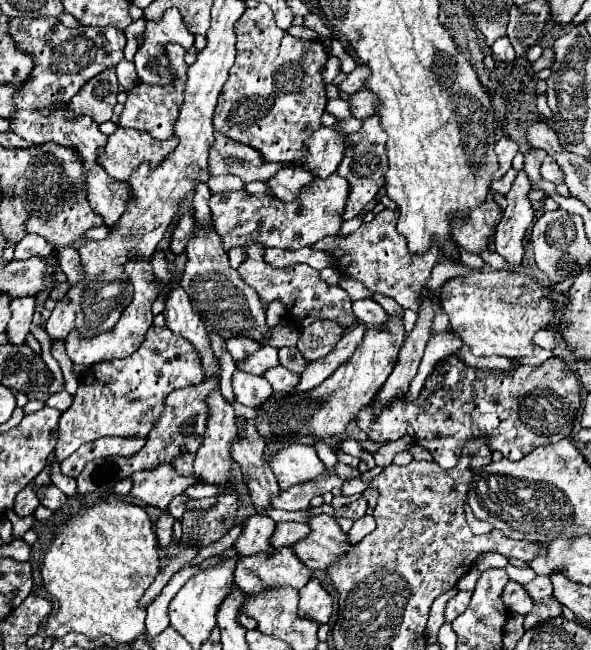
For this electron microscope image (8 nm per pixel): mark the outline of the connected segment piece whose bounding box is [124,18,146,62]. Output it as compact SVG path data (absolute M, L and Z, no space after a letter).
M141 18L137 21L133 21L125 30L126 46L124 48L124 57L126 60L133 61L134 56L138 50L137 37L143 35L145 30L146 21Z

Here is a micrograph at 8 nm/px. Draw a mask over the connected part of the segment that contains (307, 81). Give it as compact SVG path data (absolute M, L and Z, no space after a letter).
M257 4L243 12L235 28L237 58L229 70L213 126L231 140L243 142L269 162L301 162L303 142L321 128L321 114L327 104L321 66L327 62L319 40L299 40L275 26L267 4Z

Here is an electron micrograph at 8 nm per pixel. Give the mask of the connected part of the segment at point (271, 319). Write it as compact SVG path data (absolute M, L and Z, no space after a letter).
M273 301L268 305L266 319L267 325L271 328L275 327L280 321L287 317L287 310L279 301Z

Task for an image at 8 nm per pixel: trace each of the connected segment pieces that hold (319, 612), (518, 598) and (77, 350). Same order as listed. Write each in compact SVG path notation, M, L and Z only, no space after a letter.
M309 580L299 592L299 616L307 620L317 620L317 624L327 624L331 616L331 596L317 582Z
M507 582L503 594L501 594L505 606L511 612L519 612L519 614L529 614L533 608L533 600L527 596L527 592L523 592L523 586L517 582Z
M129 262L125 264L125 272L131 278L133 286L135 286L135 296L133 302L125 308L125 312L121 314L117 326L111 332L103 332L95 338L79 338L77 332L69 334L67 338L67 354L75 364L83 364L83 366L93 366L97 362L105 362L105 360L115 360L115 358L125 358L131 356L143 342L143 336L147 332L147 328L153 322L153 314L151 314L151 304L157 300L159 292L157 292L157 282L153 280L153 268L149 268L149 262Z

